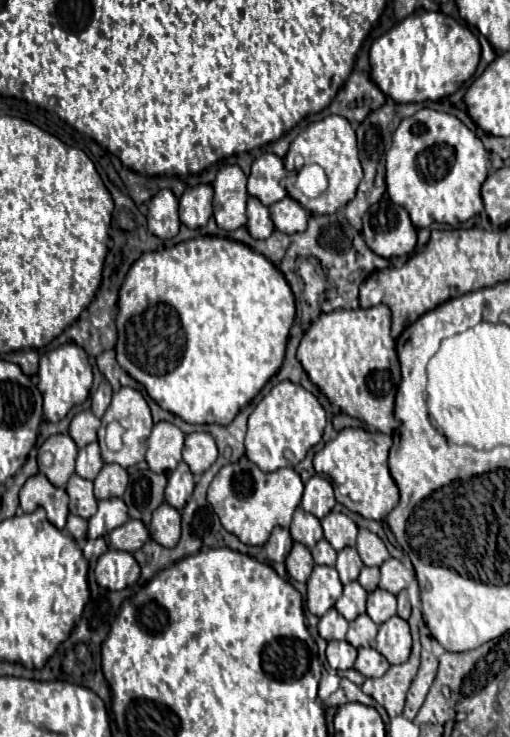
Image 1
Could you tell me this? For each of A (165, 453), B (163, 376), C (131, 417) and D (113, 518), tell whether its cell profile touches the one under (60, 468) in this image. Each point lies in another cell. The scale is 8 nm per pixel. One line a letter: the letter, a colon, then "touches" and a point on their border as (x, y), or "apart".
A: apart
B: apart
C: apart
D: apart

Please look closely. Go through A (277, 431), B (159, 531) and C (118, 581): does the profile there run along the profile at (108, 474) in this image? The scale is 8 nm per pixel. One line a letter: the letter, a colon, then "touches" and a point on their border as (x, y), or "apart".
A: apart
B: apart
C: apart

